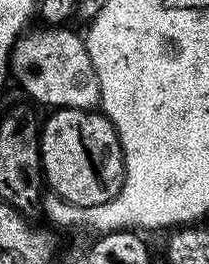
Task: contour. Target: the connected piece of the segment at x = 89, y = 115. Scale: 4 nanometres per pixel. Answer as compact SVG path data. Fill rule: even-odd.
M56 109L39 131L43 176L49 189L61 199L81 208L109 203L125 189L123 148L115 124L102 112L86 109Z

